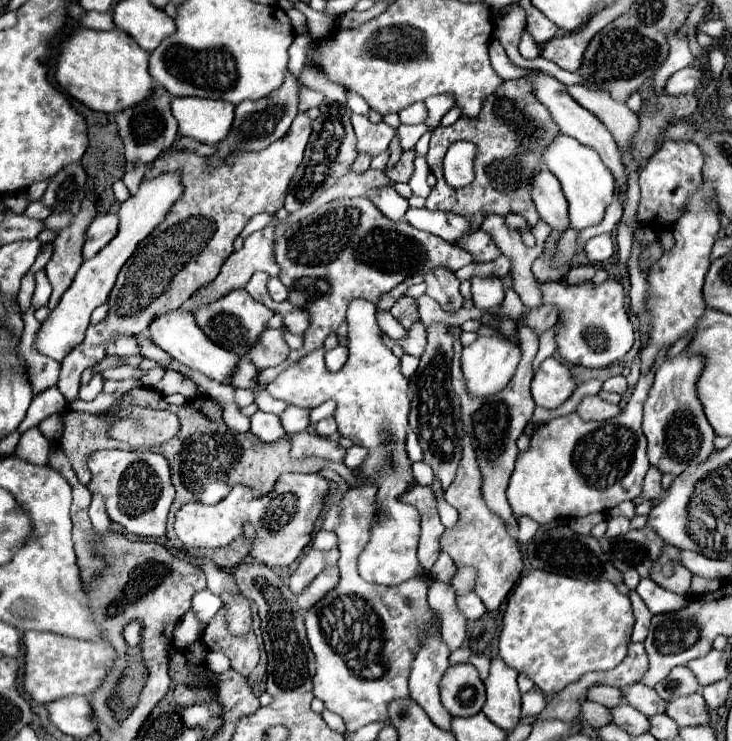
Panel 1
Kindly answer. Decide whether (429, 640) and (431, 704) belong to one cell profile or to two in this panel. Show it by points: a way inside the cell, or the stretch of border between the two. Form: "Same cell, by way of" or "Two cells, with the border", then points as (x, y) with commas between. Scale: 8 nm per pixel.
Same cell, by way of (425, 665), (432, 703)

